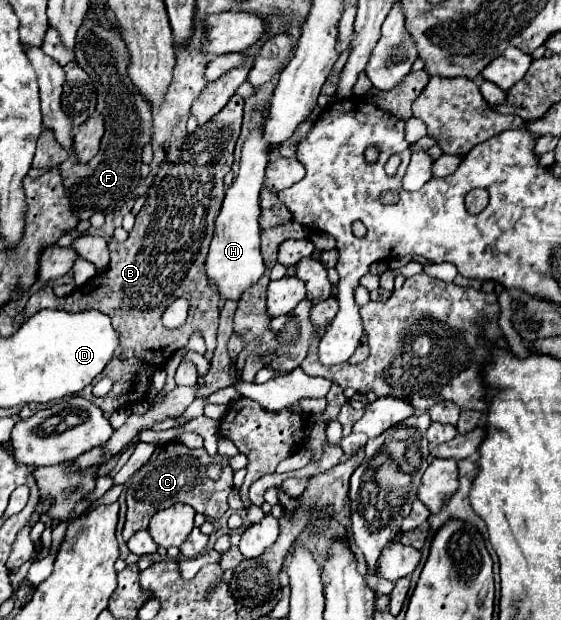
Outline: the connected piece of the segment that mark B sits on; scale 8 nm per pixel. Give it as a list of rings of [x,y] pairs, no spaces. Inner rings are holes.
[[[234,95],[230,101],[228,101],[228,105],[216,115],[216,117],[212,117],[212,121],[208,121],[208,125],[204,125],[204,127],[198,127],[194,133],[190,133],[186,139],[182,139],[182,141],[172,141],[170,143],[170,147],[168,147],[168,151],[166,151],[166,159],[164,159],[164,163],[160,165],[160,171],[154,175],[154,183],[152,183],[152,187],[150,187],[150,191],[148,191],[148,203],[142,207],[142,211],[136,215],[136,225],[134,225],[134,229],[128,233],[128,239],[124,241],[124,243],[116,243],[116,241],[110,241],[108,243],[108,249],[110,249],[110,263],[108,263],[108,269],[106,269],[106,273],[98,273],[96,277],[92,277],[92,281],[88,281],[88,285],[84,285],[84,287],[78,287],[72,295],[66,295],[66,297],[56,297],[54,295],[54,291],[52,291],[52,287],[42,287],[38,293],[34,293],[34,295],[30,295],[30,299],[28,299],[28,303],[26,303],[26,307],[24,307],[24,311],[26,311],[26,319],[28,317],[32,317],[36,311],[42,311],[42,309],[64,309],[64,311],[86,311],[86,309],[98,309],[98,311],[102,311],[102,313],[106,313],[108,317],[112,317],[112,325],[116,325],[116,331],[120,333],[120,349],[116,351],[116,353],[120,353],[122,349],[134,349],[136,351],[136,355],[134,355],[134,363],[136,363],[136,369],[142,373],[144,371],[144,367],[150,363],[150,365],[154,365],[154,367],[160,367],[160,365],[164,365],[164,361],[168,361],[180,347],[184,347],[186,343],[188,343],[188,339],[194,335],[194,333],[200,333],[202,337],[204,337],[204,341],[206,341],[206,347],[210,349],[210,351],[214,351],[216,349],[216,329],[218,329],[218,315],[220,315],[220,309],[218,309],[218,293],[208,285],[208,281],[206,281],[206,277],[204,277],[204,257],[206,257],[206,253],[208,253],[208,245],[210,245],[210,239],[212,239],[212,233],[214,233],[214,219],[218,217],[218,213],[220,213],[220,207],[222,207],[222,201],[224,201],[224,193],[226,193],[226,189],[224,189],[224,183],[222,183],[222,179],[224,179],[224,175],[230,171],[230,167],[232,167],[232,161],[234,161],[234,145],[236,145],[236,141],[238,141],[238,137],[240,137],[240,127],[242,127],[242,113],[244,113],[244,97],[240,97],[240,95]],[[178,297],[186,297],[188,301],[190,301],[190,313],[188,313],[188,319],[186,319],[186,323],[182,325],[182,327],[178,327],[178,329],[166,329],[166,327],[162,327],[162,323],[160,323],[160,315],[162,315],[162,311],[164,311],[164,307],[166,305],[170,305],[174,299],[178,299]]]

